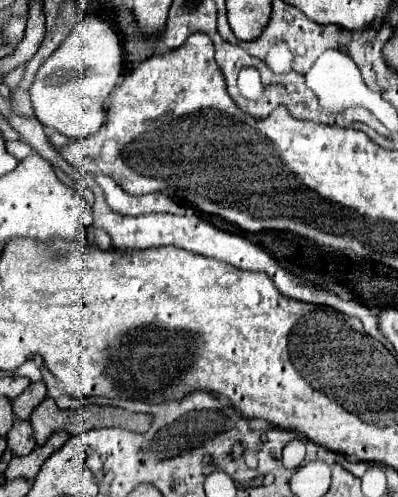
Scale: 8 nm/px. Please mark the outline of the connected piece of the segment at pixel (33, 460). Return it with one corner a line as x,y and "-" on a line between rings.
55,432
43,446
35,448
31,454
27,456
13,456
9,462
9,468
5,470
5,478
7,480
15,480
15,478
23,478
23,480
31,480
37,476
41,464
53,454
57,452
65,442
67,442
69,434
67,432

